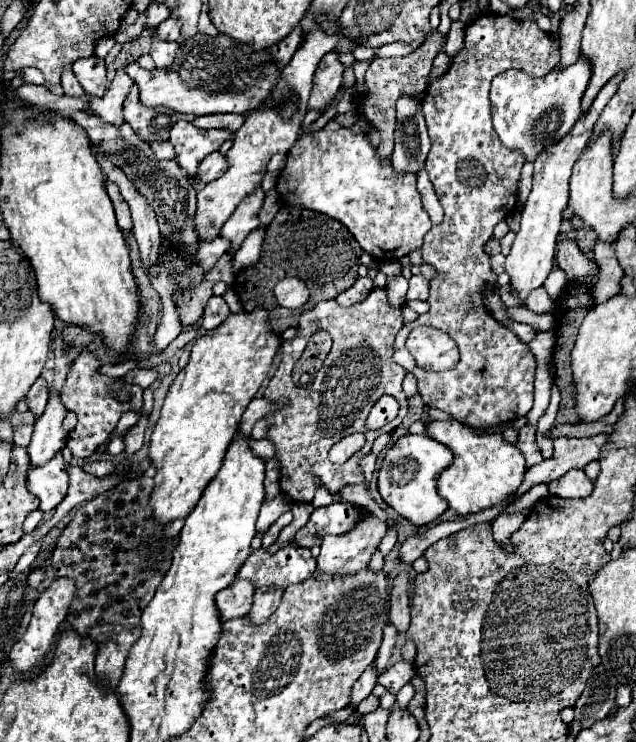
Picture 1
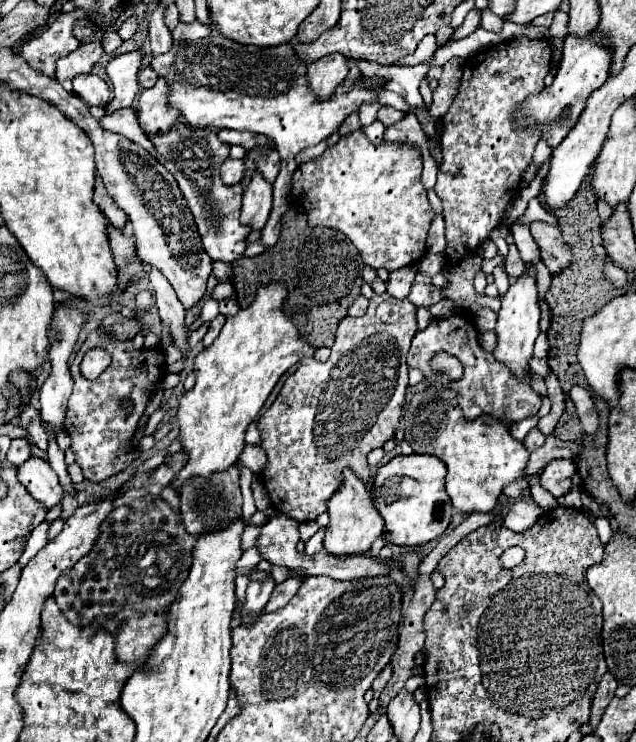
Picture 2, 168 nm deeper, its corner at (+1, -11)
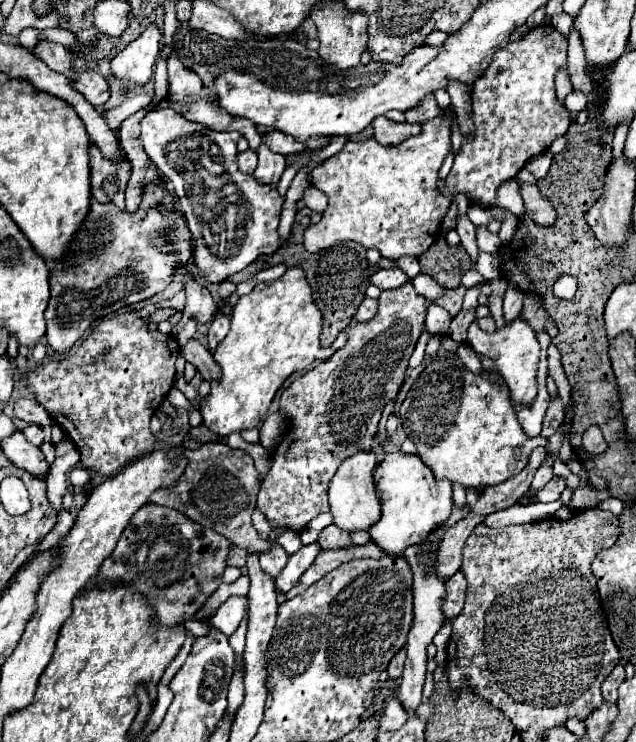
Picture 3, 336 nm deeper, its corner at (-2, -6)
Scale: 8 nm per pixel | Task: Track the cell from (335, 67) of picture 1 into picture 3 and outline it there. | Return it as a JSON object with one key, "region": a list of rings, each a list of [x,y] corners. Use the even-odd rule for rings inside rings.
{"region":[[[318,2],[318,6],[312,10],[310,18],[314,20],[316,28],[318,28],[318,40],[320,40],[320,48],[318,54],[320,58],[330,64],[330,66],[340,66],[340,68],[352,68],[360,64],[360,56],[366,50],[366,16],[364,14],[352,14],[344,10],[344,4],[326,4],[326,2]]]}

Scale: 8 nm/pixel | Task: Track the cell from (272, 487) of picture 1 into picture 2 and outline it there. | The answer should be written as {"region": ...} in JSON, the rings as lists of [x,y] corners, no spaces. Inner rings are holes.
{"region":[[[253,525],[245,527],[245,531],[241,535],[241,551],[247,551],[247,549],[251,549],[255,545],[255,539],[257,539],[259,531],[261,531],[261,527],[253,527]]]}

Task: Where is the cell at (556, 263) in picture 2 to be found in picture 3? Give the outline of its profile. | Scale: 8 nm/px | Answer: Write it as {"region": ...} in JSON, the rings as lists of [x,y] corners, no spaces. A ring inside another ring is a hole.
{"region":[[[520,184],[520,192],[524,198],[524,206],[528,216],[538,224],[538,226],[552,226],[556,220],[554,206],[542,198],[538,188],[534,184]]]}

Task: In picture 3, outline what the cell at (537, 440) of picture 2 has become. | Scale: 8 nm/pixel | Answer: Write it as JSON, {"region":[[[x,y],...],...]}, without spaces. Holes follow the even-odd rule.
{"region":[[[552,398],[550,406],[546,410],[546,416],[544,416],[544,430],[540,432],[540,436],[550,438],[554,434],[554,430],[558,428],[562,418],[564,418],[564,406],[562,406],[560,398]]]}

